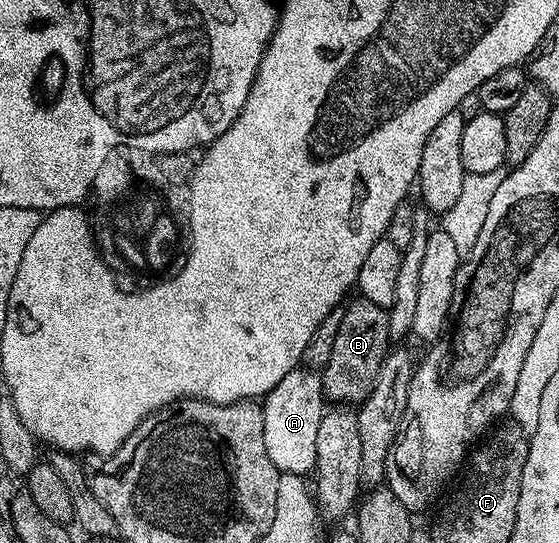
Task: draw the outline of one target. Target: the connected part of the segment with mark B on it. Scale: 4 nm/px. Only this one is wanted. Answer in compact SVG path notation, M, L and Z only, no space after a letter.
M356 299L348 301L343 322L339 322L339 330L333 339L331 359L320 373L326 401L337 406L359 406L369 397L379 374L379 366L391 348L388 311L375 306L375 302L370 300Z

